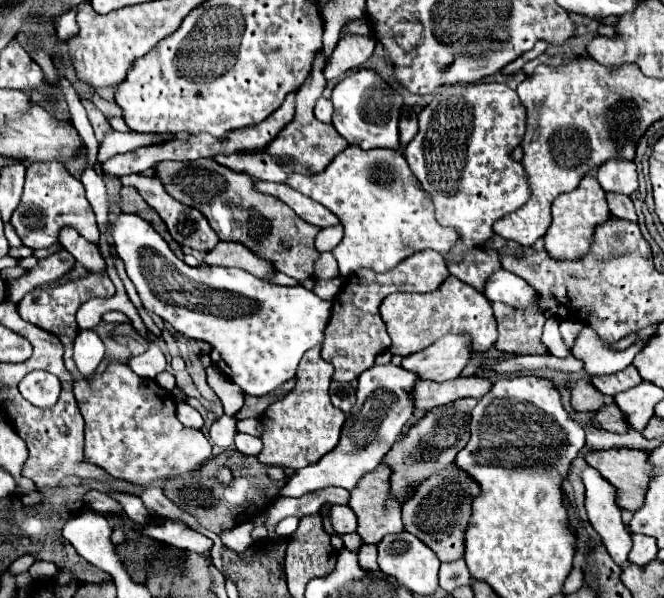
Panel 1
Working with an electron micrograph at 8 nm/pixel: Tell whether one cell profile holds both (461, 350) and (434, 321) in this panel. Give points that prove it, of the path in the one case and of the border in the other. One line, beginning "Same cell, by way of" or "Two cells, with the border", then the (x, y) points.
Two cells, with the border (404, 357), (424, 350), (427, 346), (430, 346), (433, 342), (446, 335), (464, 333), (471, 335), (472, 347), (475, 351)

